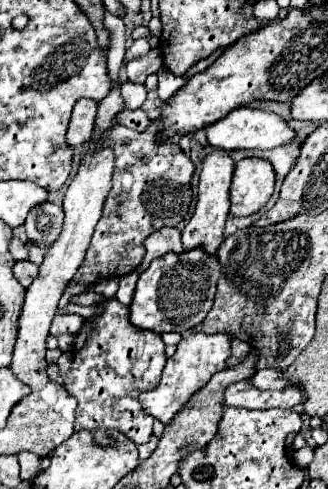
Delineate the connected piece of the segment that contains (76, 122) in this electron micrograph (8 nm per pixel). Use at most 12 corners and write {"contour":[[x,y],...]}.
{"contour":[[94,99],[76,101],[66,139],[78,147],[92,137]]}

